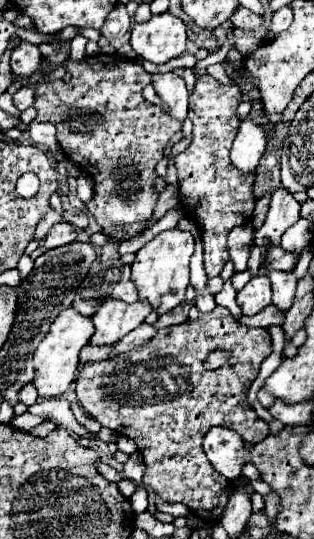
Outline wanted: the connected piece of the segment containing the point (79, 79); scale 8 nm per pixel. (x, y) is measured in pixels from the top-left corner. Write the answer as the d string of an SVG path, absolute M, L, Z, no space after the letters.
M96 55L96 57L84 57L82 61L66 61L70 79L60 81L44 81L44 73L50 67L48 61L42 61L42 67L32 77L22 77L22 85L38 83L38 99L34 107L38 109L36 121L50 121L56 125L58 143L62 151L76 163L80 169L92 177L94 195L86 203L88 211L94 215L96 223L102 227L102 233L112 243L128 241L148 229L148 221L154 215L154 207L158 201L158 193L154 191L156 185L156 165L164 157L164 149L170 141L170 137L182 129L180 121L172 121L172 117L166 117L166 113L144 99L142 91L150 83L150 73L144 71L144 67L138 61L126 59L122 55Z

